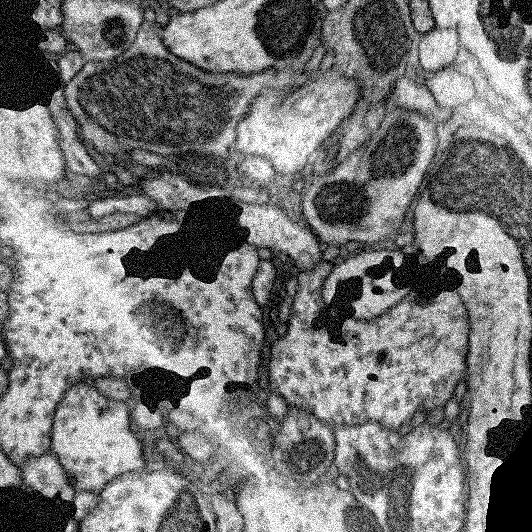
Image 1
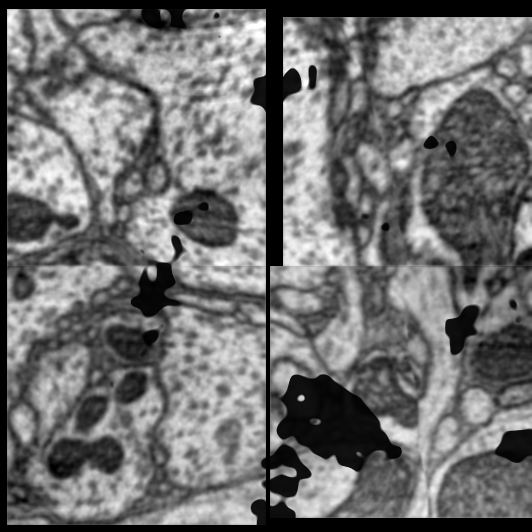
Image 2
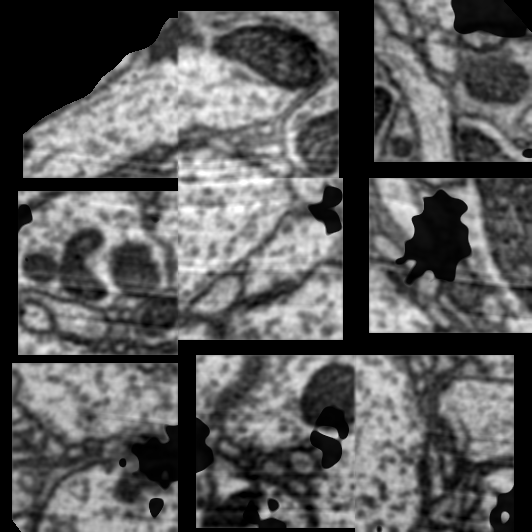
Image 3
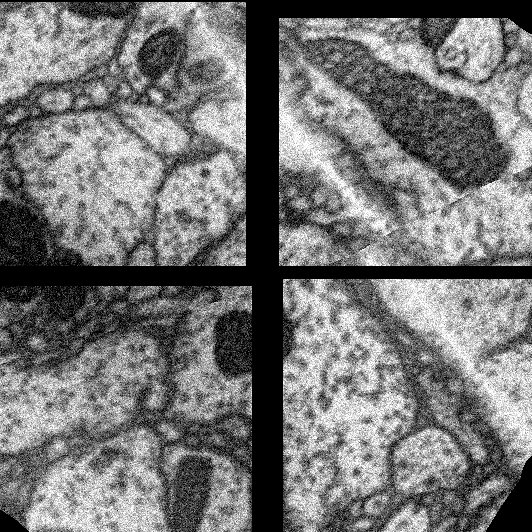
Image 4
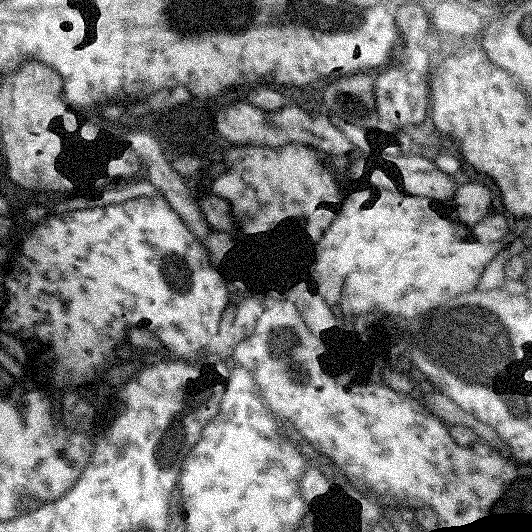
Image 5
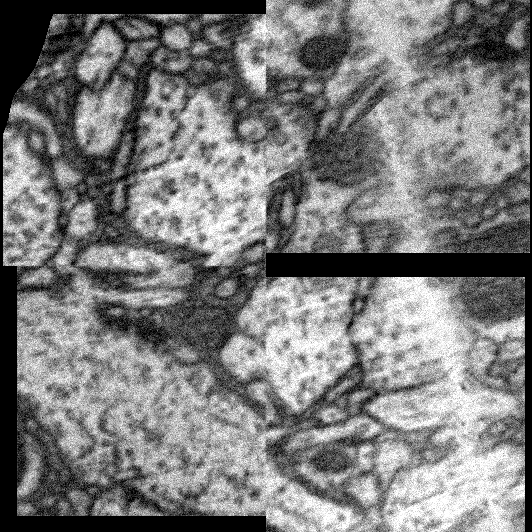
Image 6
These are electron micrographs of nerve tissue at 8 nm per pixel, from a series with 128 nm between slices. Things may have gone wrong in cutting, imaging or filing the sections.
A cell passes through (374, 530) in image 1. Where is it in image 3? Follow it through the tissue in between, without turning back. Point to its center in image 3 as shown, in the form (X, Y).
(81, 322)

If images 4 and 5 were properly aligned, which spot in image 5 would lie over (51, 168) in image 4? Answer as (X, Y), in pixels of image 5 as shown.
(468, 258)

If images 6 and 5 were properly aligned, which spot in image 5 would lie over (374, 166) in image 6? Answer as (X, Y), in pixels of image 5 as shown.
(304, 344)

